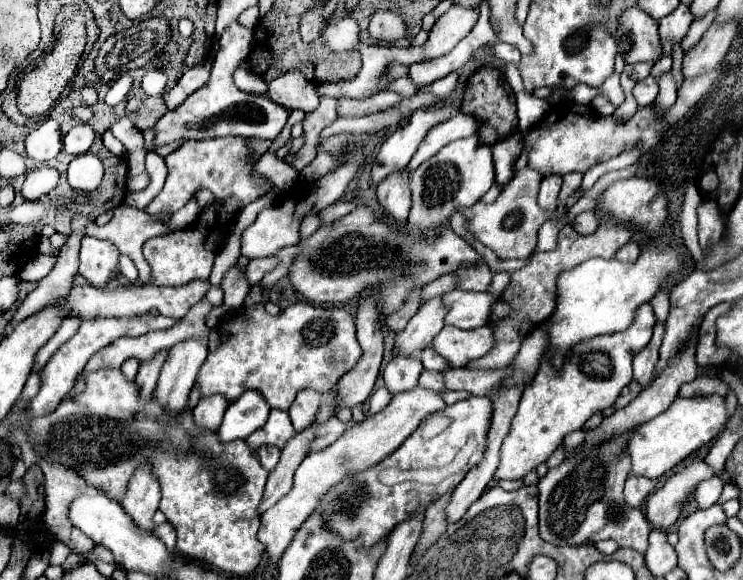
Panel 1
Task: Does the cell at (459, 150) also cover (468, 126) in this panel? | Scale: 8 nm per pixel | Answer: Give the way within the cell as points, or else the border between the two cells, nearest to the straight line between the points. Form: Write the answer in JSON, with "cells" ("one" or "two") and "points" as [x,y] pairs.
{"cells":"two","points":[[411,173],[417,170],[425,160],[435,156],[443,146],[455,140],[478,134]]}

